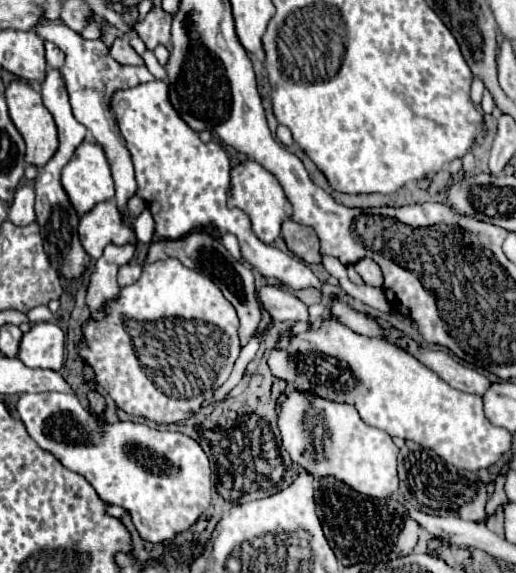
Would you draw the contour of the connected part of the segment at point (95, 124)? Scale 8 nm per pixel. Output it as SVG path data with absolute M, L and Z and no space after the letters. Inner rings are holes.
M42 17L40 25L36 27L36 33L44 39L48 39L48 27L56 27L52 31L52 43L56 43L64 53L66 53L66 63L64 67L60 69L64 81L66 81L66 89L68 89L68 95L70 95L70 103L72 103L72 111L74 111L74 117L90 131L92 139L104 149L106 157L108 157L108 163L110 163L110 169L112 169L112 177L114 177L114 185L116 185L116 195L114 195L114 201L118 205L118 211L122 213L122 221L124 225L128 225L132 229L134 225L134 217L128 213L128 199L136 195L138 191L138 185L136 185L136 179L134 179L134 165L132 165L132 157L126 149L126 143L122 141L122 133L118 129L118 123L116 123L116 113L112 109L112 95L116 91L122 91L122 89L130 89L130 87L136 87L136 85L142 85L142 83L148 83L148 81L154 81L154 77L148 73L148 69L142 65L142 67L132 67L132 65L120 65L118 61L112 59L110 55L110 49L102 43L102 39L94 39L94 41L86 41L82 39L76 31L68 29L64 23L54 21L46 21Z

